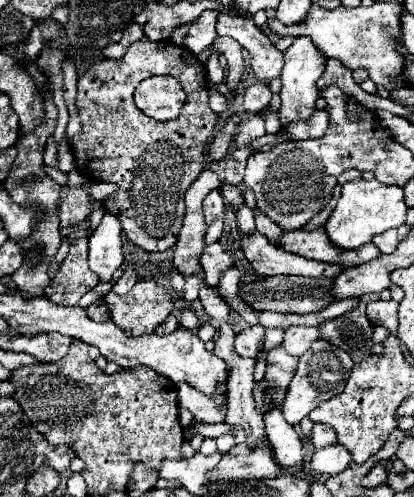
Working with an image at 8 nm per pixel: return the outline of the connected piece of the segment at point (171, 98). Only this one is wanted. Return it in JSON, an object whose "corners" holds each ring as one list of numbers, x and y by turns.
{"corners":[[151,76,140,82,134,101,149,118,173,120,183,108,185,92,173,76]]}

